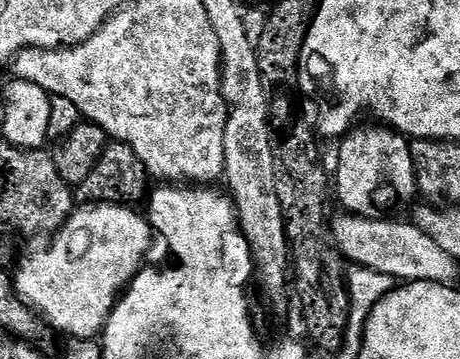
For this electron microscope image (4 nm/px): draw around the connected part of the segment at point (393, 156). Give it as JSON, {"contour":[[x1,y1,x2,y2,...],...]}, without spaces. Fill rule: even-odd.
{"contour":[[358,127,341,136,338,147,338,164,332,167,332,191,342,202,342,211,376,219,397,201,398,195,406,199,416,191,416,172,407,140,396,137,389,129],[378,130,378,131,377,131]]}

